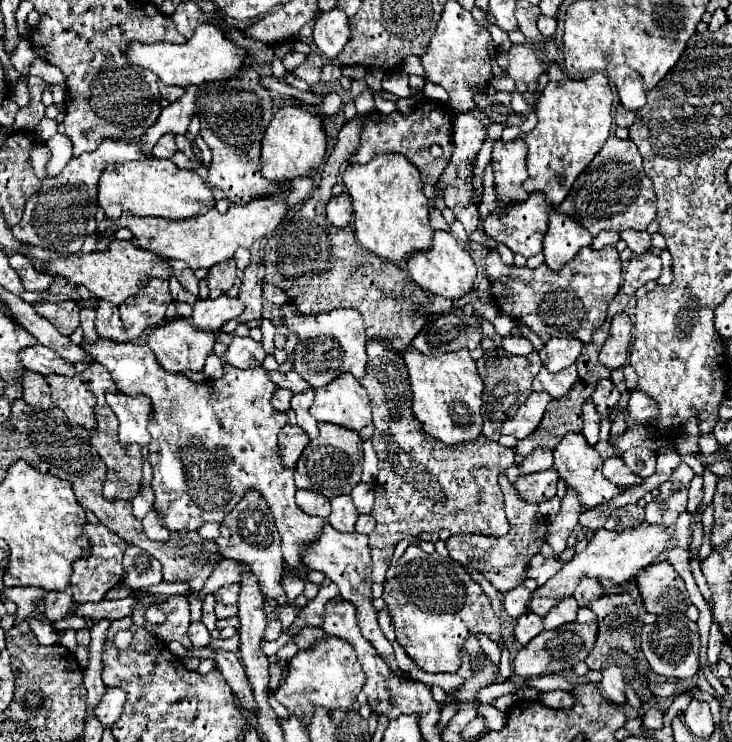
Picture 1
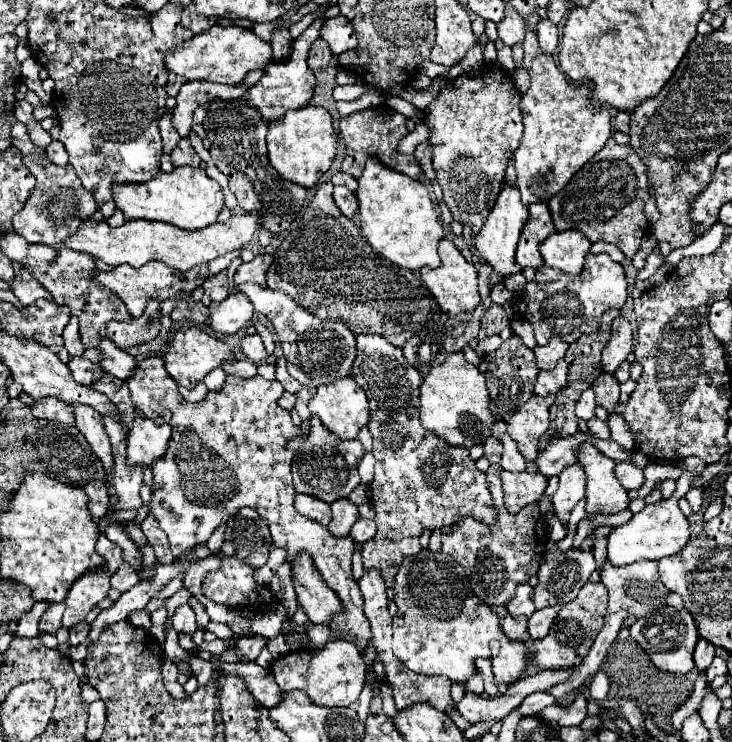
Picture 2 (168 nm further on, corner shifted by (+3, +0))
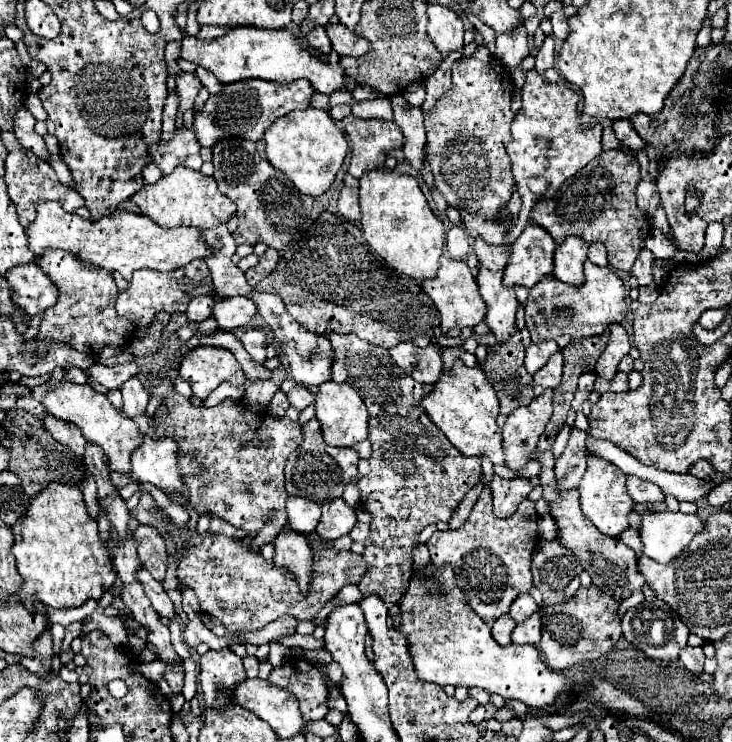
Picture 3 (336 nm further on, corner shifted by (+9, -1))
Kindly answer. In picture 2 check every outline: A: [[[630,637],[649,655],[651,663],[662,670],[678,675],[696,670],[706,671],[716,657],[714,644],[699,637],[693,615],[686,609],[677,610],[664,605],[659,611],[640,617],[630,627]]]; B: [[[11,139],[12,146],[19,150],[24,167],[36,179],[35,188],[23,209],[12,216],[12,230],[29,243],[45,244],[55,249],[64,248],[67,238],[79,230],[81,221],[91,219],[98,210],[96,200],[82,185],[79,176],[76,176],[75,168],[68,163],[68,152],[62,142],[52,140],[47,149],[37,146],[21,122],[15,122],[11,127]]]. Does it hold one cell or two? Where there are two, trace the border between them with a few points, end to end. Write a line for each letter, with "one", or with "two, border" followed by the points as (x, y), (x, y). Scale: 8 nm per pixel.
A: two, border (699, 637), (691, 653), (695, 669)
B: two, border (46, 149), (46, 156), (54, 165), (62, 166), (67, 163)

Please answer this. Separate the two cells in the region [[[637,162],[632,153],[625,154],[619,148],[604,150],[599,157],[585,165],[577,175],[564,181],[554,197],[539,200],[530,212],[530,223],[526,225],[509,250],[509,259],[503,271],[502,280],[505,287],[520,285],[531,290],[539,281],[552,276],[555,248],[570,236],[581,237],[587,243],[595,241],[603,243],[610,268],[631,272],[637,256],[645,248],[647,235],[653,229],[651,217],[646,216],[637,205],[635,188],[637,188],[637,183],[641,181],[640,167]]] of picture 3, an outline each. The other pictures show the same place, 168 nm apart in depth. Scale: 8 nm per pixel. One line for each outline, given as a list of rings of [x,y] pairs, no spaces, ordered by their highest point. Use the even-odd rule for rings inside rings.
[[[619,148],[602,151],[599,157],[585,165],[577,175],[564,181],[554,197],[539,200],[530,212],[530,222],[545,229],[558,244],[570,236],[581,237],[587,243],[599,241],[605,245],[610,268],[631,272],[637,256],[645,248],[647,235],[653,229],[651,217],[646,216],[637,205],[635,188],[641,181],[640,167],[637,162],[632,153],[625,154]]]
[[[528,223],[509,250],[502,280],[505,287],[520,285],[531,290],[542,279],[552,276],[557,245],[545,229]]]

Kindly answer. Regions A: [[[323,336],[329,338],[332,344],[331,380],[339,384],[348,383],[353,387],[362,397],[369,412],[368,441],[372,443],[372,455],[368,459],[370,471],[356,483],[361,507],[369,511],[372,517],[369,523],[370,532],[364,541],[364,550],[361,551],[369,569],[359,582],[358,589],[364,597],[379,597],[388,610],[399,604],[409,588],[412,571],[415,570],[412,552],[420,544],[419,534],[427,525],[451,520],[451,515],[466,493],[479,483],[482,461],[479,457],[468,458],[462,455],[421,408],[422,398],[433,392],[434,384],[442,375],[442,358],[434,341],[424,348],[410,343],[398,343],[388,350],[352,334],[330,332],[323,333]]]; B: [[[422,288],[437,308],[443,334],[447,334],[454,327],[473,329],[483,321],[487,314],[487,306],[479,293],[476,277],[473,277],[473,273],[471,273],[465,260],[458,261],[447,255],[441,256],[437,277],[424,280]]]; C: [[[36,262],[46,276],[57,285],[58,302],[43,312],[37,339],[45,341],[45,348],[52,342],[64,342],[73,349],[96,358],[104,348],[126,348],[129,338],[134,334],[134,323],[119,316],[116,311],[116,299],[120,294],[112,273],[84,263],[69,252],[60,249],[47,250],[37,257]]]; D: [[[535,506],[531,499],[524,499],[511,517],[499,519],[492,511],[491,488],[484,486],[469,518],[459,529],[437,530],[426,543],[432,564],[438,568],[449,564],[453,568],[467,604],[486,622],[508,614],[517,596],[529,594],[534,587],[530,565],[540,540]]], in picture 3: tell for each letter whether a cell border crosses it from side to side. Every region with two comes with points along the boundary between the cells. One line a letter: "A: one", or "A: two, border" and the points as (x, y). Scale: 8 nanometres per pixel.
A: two, border (389, 350), (388, 352), (392, 360), (402, 370), (419, 382), (433, 384)
B: one
C: one
D: one

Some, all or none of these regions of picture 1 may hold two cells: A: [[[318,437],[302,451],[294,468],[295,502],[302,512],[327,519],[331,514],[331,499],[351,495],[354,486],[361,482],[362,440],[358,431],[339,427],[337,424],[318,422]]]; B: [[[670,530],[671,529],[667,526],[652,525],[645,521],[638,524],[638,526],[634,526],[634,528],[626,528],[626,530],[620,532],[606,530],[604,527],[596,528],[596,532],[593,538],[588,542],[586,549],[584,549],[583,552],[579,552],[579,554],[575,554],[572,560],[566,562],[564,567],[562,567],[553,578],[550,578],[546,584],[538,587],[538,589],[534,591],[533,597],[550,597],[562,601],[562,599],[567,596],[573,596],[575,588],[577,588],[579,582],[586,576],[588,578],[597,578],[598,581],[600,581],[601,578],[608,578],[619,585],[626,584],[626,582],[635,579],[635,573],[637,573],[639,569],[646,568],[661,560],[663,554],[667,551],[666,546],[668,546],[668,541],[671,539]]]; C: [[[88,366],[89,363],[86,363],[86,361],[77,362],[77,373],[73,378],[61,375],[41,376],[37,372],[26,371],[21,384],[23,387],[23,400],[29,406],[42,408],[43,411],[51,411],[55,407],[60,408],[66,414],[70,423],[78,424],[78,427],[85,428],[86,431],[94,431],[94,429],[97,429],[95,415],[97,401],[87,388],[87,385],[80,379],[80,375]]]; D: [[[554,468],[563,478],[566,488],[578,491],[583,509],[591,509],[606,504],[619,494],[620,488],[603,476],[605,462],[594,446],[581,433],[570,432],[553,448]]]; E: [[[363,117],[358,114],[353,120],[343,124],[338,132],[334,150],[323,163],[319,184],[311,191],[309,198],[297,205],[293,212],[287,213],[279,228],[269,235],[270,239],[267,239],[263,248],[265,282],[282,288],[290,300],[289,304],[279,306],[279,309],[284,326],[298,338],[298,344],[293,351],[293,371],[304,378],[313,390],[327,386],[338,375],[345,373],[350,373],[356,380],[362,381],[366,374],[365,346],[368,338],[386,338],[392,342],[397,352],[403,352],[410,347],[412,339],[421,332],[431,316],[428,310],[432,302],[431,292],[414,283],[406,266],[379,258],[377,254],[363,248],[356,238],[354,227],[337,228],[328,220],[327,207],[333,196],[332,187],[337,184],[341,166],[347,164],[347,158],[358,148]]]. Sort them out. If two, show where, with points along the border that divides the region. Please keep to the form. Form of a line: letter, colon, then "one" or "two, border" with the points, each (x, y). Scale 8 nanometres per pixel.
A: two, border (297, 489), (316, 491), (329, 500)
B: one
C: two, border (45, 376), (50, 390), (50, 397), (55, 406)
D: one
E: two, border (290, 303), (301, 312), (352, 307), (360, 314), (368, 337)

